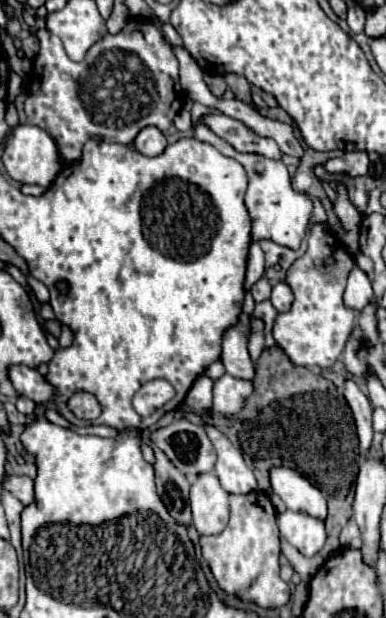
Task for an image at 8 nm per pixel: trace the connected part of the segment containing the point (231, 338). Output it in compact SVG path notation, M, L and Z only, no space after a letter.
M247 290L239 324L229 328L223 336L221 362L225 364L227 374L233 378L253 380L253 376L255 376L255 366L253 366L249 352L247 352L247 332L249 332L249 318L253 314L253 306L255 306L255 302L251 298L251 292Z

